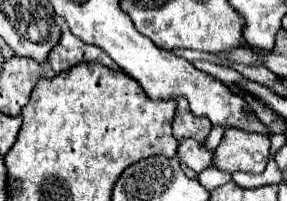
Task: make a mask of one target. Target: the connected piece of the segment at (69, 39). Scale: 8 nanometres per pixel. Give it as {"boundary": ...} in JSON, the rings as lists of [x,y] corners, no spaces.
{"boundary":[[[64,27],[58,45],[52,49],[52,53],[48,53],[48,63],[56,73],[60,73],[82,61],[98,61],[110,69],[118,69],[116,63],[100,47],[80,41],[76,35],[70,33],[68,27]]]}

